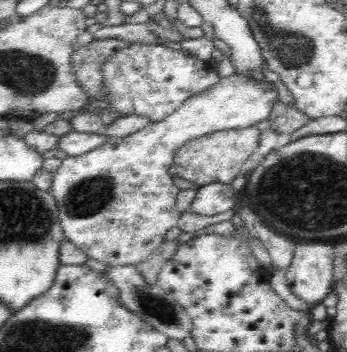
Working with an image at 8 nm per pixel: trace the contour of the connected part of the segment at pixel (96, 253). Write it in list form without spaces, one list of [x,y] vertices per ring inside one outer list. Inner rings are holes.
[[[235,74],[221,77],[217,85],[212,86],[209,90],[203,91],[202,93],[190,96],[173,114],[167,116],[167,118],[159,122],[150,122],[147,126],[143,126],[141,130],[137,130],[134,134],[129,134],[124,138],[106,140],[102,146],[88,151],[87,153],[65,158],[61,168],[54,174],[51,194],[56,201],[58,218],[66,238],[79,250],[83,251],[87,255],[87,258],[93,258],[96,263],[102,262],[104,265],[135,265],[138,262],[143,262],[143,259],[147,258],[154,250],[157,250],[159,245],[166,240],[165,234],[167,234],[171,228],[177,227],[177,222],[182,216],[176,208],[176,199],[180,189],[175,185],[175,178],[173,178],[173,164],[177,150],[183,148],[183,146],[187,146],[187,144],[193,142],[193,140],[197,140],[197,138],[217,133],[220,130],[233,130],[247,126],[256,126],[261,120],[265,120],[267,116],[269,116],[269,112],[271,112],[275,100],[278,100],[277,91],[275,92],[273,88],[269,88],[263,81],[257,81],[251,76]]]

